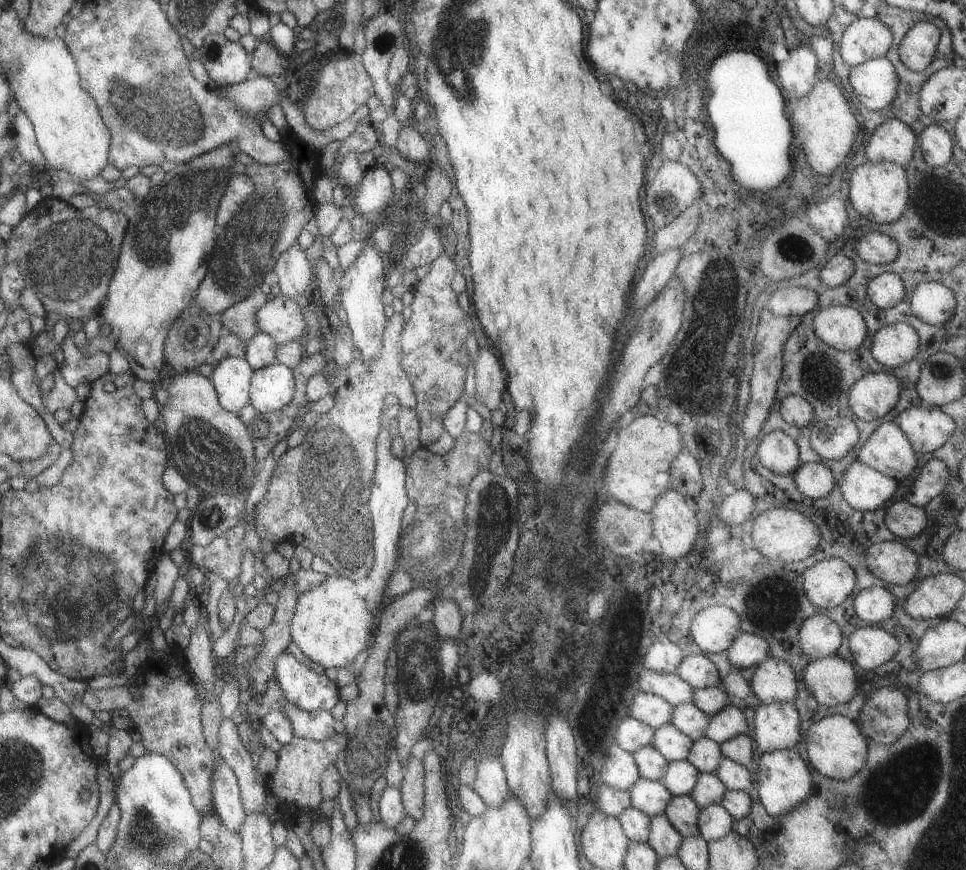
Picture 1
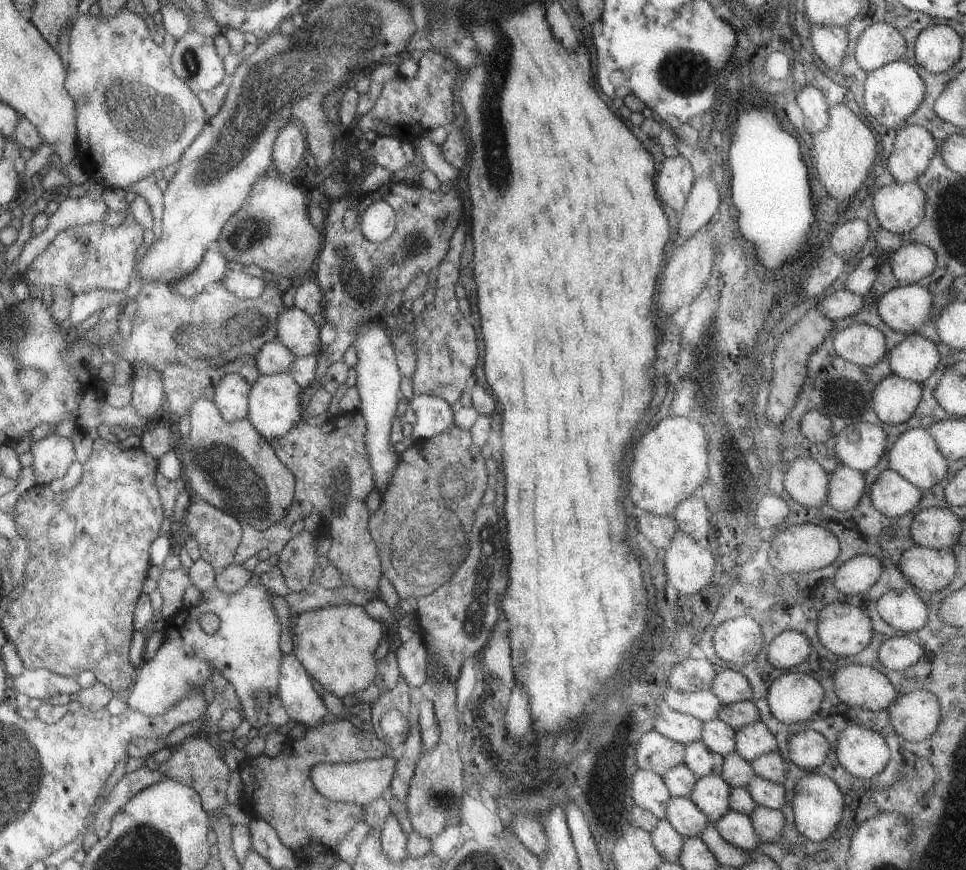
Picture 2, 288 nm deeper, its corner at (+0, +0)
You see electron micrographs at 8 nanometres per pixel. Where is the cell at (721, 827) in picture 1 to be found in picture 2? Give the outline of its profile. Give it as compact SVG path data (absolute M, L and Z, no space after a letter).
M729 810L713 826L715 826L717 834L725 842L729 842L731 846L735 846L735 848L739 848L743 852L753 852L761 844L757 832L753 830L753 822L745 814L739 814L739 812L731 812Z

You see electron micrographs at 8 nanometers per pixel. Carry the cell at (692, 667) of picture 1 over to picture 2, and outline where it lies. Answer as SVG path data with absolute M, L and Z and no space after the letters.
M717 670L709 692L721 700L723 706L727 704L737 704L737 702L749 702L751 696L751 686L747 678L739 672L733 670Z

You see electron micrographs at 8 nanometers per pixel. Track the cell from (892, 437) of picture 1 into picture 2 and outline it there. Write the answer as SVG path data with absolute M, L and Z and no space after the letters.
M923 428L903 432L891 444L891 448L885 452L885 462L889 464L889 470L897 472L901 478L905 478L913 486L917 486L921 492L933 488L933 484L939 484L941 480L947 480L947 462L949 460L939 452L929 430L923 430Z

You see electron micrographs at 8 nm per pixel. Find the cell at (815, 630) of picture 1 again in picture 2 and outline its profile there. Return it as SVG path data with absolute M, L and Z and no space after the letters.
M833 602L819 612L817 638L821 646L839 658L865 650L871 636L873 628L867 612L853 602Z

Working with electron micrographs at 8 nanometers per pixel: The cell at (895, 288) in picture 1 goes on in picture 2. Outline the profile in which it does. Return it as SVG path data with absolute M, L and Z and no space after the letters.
M919 284L897 286L877 298L875 302L879 320L899 334L917 334L925 324L931 324L933 296Z

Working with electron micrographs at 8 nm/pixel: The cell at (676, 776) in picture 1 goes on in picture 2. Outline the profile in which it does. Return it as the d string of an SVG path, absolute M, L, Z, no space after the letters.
M705 776L697 780L689 798L697 808L701 808L701 812L709 818L709 822L715 824L721 816L729 812L731 790L733 788L721 776Z

